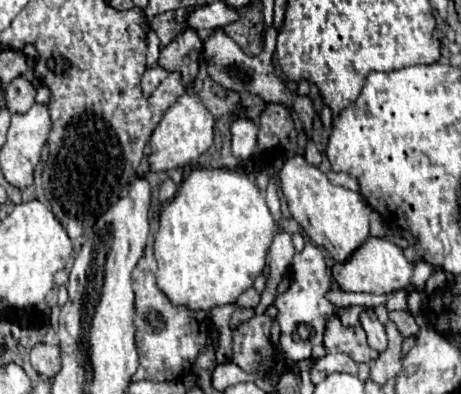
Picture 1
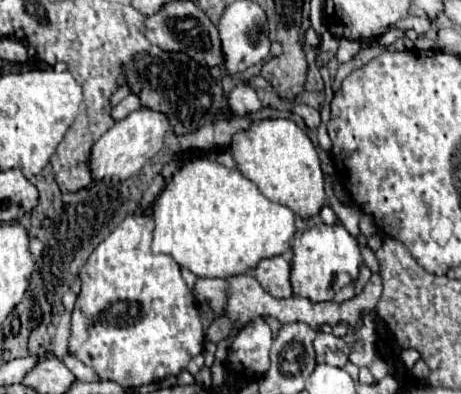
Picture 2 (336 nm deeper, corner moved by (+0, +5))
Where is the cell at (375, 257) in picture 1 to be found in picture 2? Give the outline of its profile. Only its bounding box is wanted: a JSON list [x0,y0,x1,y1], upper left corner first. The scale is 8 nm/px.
[290,223,362,303]

